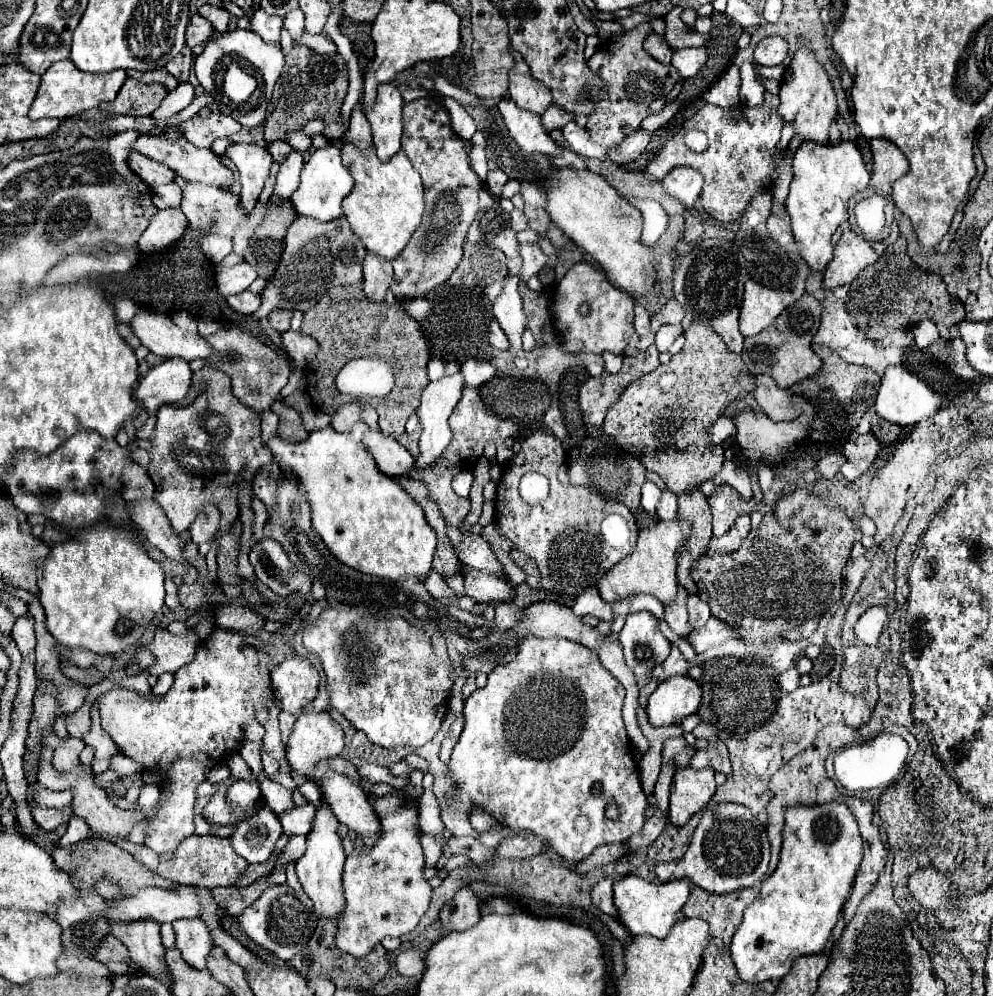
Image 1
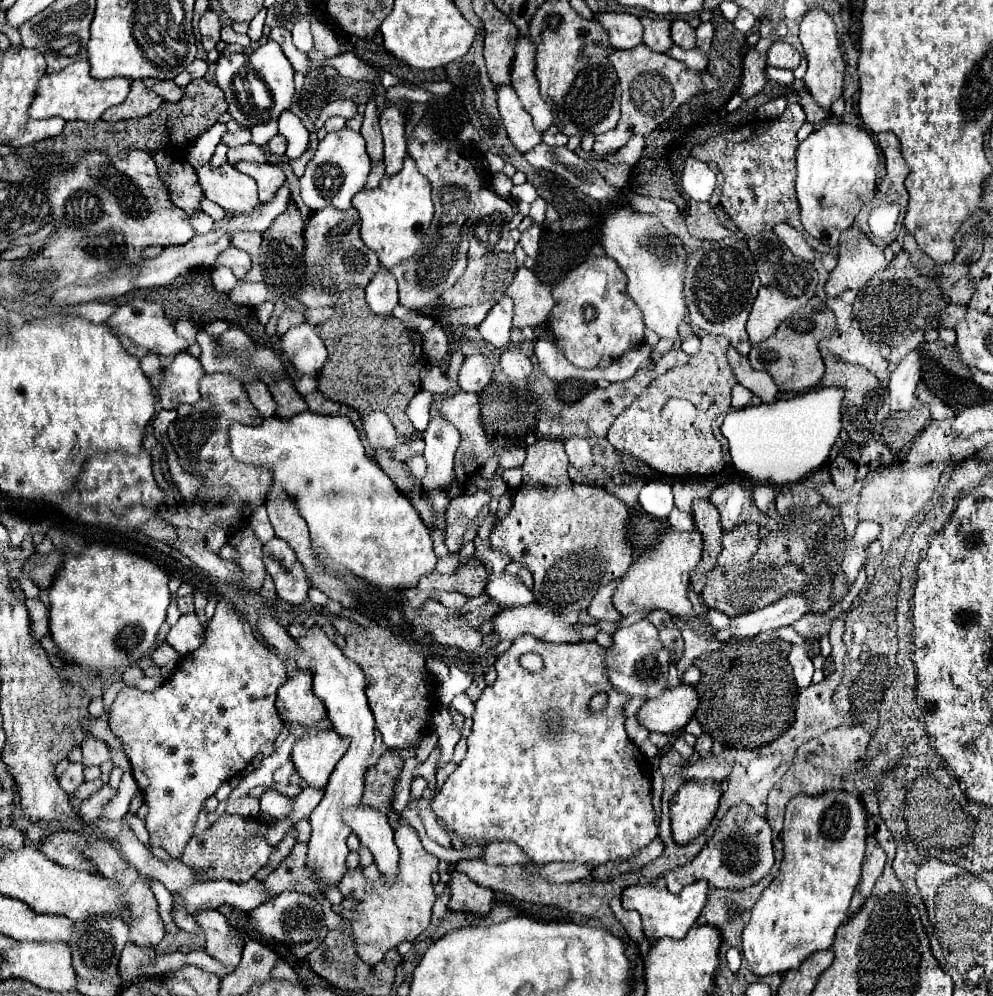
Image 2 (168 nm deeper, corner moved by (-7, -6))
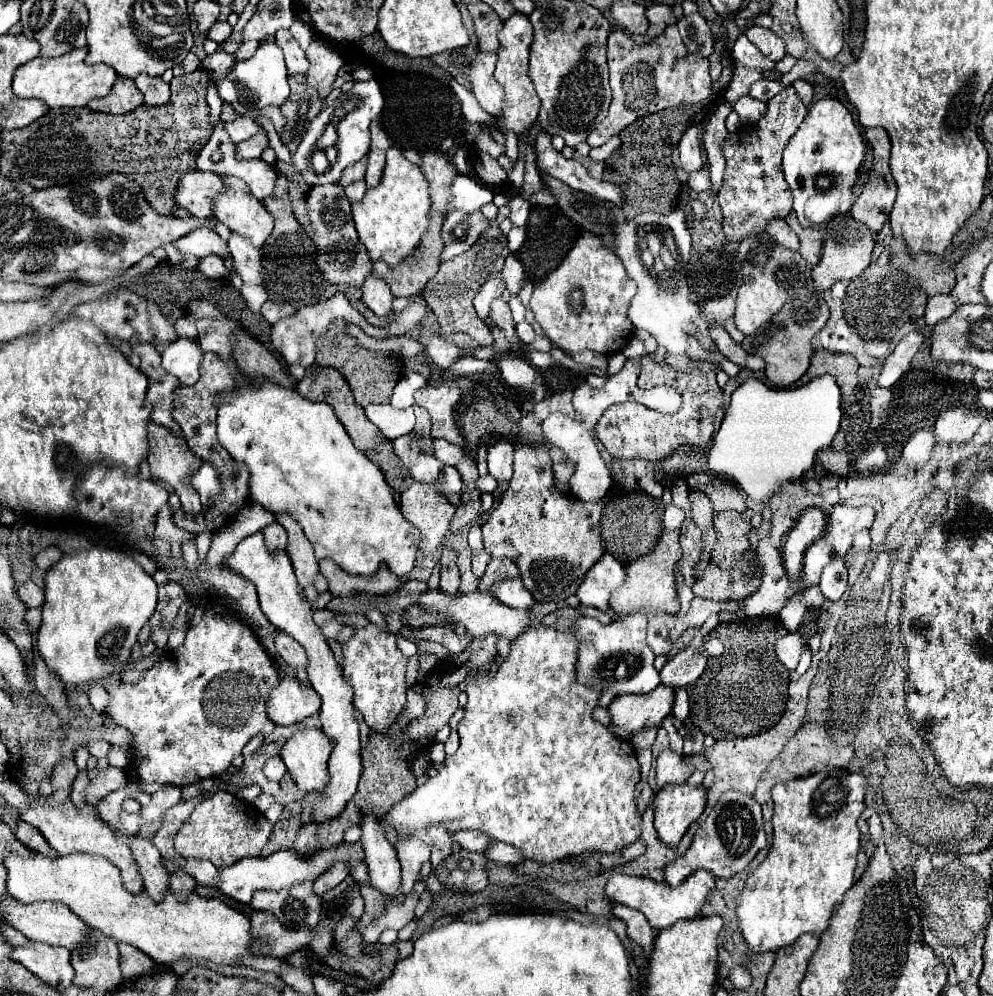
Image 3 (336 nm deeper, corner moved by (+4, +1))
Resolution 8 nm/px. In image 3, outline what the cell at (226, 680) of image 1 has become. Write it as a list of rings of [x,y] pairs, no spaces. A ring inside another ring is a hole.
[[[205,613],[203,615],[203,619],[199,621],[199,623],[195,623],[195,625],[191,625],[189,627],[189,631],[187,631],[187,637],[185,637],[185,643],[181,645],[181,647],[177,647],[177,649],[173,649],[173,651],[169,651],[163,659],[161,659],[161,663],[157,663],[155,667],[151,667],[147,673],[145,673],[145,677],[139,681],[139,683],[133,683],[133,685],[125,685],[125,683],[121,680],[123,685],[109,685],[107,687],[107,691],[109,691],[109,695],[111,695],[111,701],[109,701],[109,707],[107,707],[107,715],[117,723],[117,725],[121,725],[121,727],[125,727],[133,737],[135,737],[135,747],[133,747],[133,765],[135,765],[135,771],[137,771],[137,777],[143,781],[143,783],[171,783],[171,785],[177,785],[177,787],[183,787],[183,785],[191,785],[191,783],[199,783],[199,781],[203,781],[203,779],[215,779],[215,777],[219,777],[221,773],[225,773],[227,769],[229,769],[229,765],[231,765],[231,761],[237,757],[237,755],[241,755],[241,751],[243,751],[243,747],[247,745],[247,741],[251,739],[251,737],[255,737],[255,735],[263,735],[263,737],[269,737],[271,733],[273,733],[273,729],[275,729],[275,723],[267,717],[267,713],[265,713],[265,701],[267,701],[267,697],[269,697],[269,691],[279,683],[279,673],[277,673],[277,667],[275,667],[275,661],[273,661],[273,657],[263,649],[263,645],[257,641],[257,637],[253,635],[253,631],[247,627],[247,625],[243,625],[243,623],[239,623],[239,621],[235,621],[235,619],[223,619],[223,617],[219,617],[219,615],[213,615],[213,613]]]

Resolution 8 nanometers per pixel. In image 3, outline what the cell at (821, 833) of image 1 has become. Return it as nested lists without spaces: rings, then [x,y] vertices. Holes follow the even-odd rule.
[[[841,767],[833,771],[819,771],[787,783],[777,783],[773,787],[773,845],[759,869],[749,875],[737,905],[739,929],[751,953],[777,951],[795,943],[803,933],[821,935],[827,929],[833,907],[843,901],[845,891],[853,885],[853,871],[857,865],[861,839],[857,819],[865,809],[865,791],[867,777]]]

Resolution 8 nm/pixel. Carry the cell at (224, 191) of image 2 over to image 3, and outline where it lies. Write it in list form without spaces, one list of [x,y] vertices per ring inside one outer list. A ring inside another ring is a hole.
[[[223,177],[225,191],[215,199],[215,217],[231,231],[249,239],[257,249],[273,231],[273,215],[259,199],[249,193],[245,181],[237,177]]]

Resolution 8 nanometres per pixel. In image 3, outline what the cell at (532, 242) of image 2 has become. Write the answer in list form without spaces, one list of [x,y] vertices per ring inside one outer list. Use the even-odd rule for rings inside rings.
[[[513,195],[507,199],[507,205],[511,207],[509,219],[513,221],[513,225],[525,225],[527,215],[529,215],[529,201],[523,199],[521,195]]]

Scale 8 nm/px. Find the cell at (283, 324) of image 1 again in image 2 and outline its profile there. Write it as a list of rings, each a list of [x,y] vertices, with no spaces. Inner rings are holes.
[[[286,308],[282,312],[282,316],[278,318],[278,334],[284,336],[284,332],[292,326],[298,326],[304,322],[304,314],[300,310],[292,310],[292,308]]]

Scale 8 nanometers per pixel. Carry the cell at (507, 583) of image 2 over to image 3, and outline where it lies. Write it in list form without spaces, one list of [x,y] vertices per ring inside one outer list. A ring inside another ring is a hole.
[[[521,577],[499,581],[499,583],[495,585],[495,589],[493,589],[493,595],[495,595],[501,603],[505,603],[505,605],[509,605],[509,607],[513,607],[513,609],[531,609],[533,603],[535,603],[533,595],[523,587]]]

